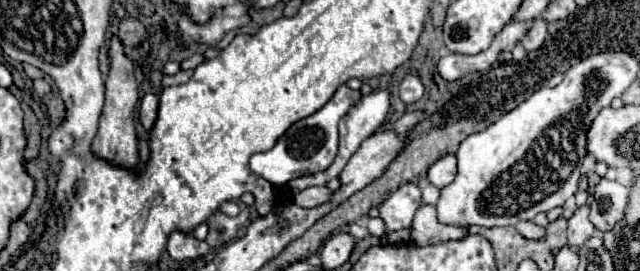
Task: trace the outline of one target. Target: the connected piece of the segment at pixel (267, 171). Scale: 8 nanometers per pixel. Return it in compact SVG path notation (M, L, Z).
M339 86L337 92L331 96L331 100L323 108L319 108L315 114L295 122L277 140L277 144L271 150L261 152L261 154L253 154L251 156L251 170L275 186L285 186L295 176L325 170L337 154L337 138L339 138L337 136L337 124L345 116L345 112L351 108L351 104L355 104L359 100L359 96L361 94L357 90L351 90L347 86Z

